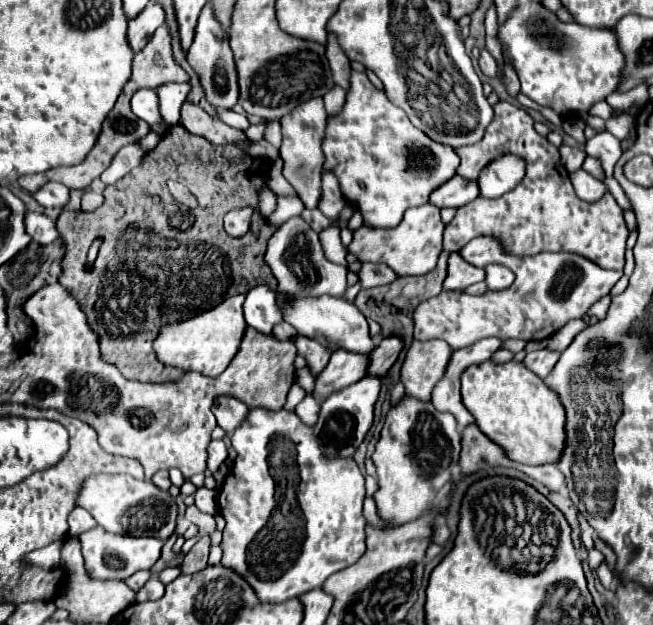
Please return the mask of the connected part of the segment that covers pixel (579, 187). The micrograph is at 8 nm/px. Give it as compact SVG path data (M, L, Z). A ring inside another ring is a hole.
M576 170L570 174L570 180L574 184L577 196L586 202L595 202L602 198L606 192L606 186L600 180L592 178L586 170Z

